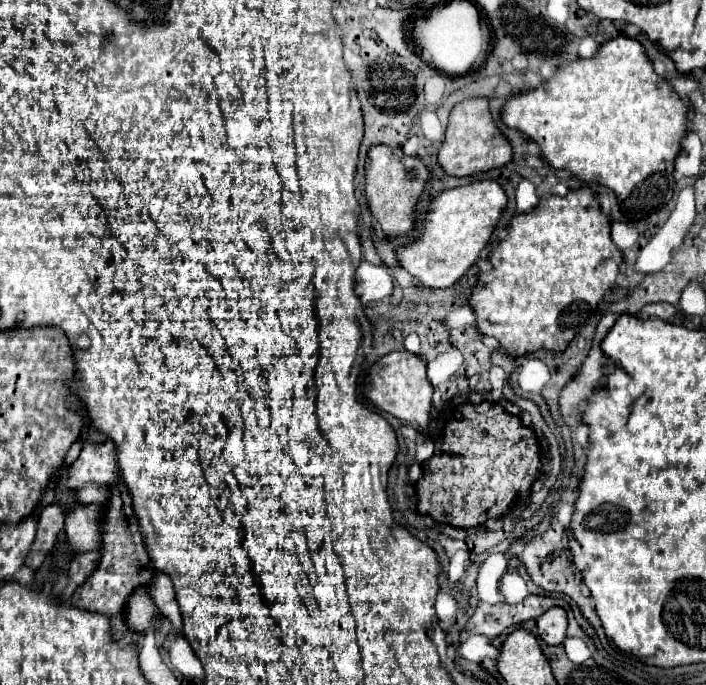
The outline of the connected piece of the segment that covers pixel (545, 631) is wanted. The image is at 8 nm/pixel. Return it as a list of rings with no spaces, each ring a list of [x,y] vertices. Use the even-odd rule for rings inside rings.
[[[554,606],[544,616],[540,616],[536,622],[538,622],[538,634],[546,644],[562,644],[566,640],[568,616],[564,608]]]

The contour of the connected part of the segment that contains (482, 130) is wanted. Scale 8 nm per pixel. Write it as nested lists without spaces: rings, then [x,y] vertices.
[[[472,98],[462,100],[450,112],[450,122],[446,130],[446,140],[438,152],[438,162],[450,176],[472,176],[476,172],[486,172],[492,168],[506,166],[512,162],[512,144],[510,140],[498,130],[488,98]]]

